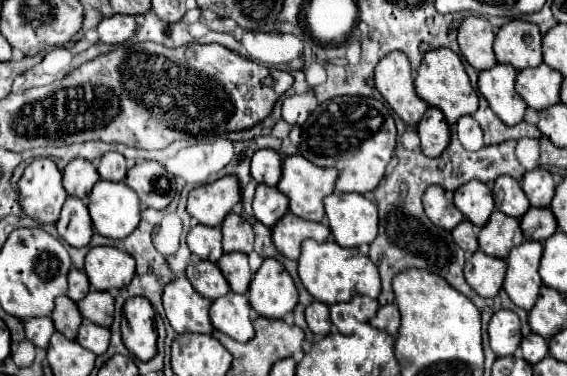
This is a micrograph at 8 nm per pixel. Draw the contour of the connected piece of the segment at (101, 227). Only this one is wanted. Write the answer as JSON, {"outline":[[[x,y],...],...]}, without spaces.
{"outline":[[[101,179],[89,195],[89,215],[97,233],[109,239],[125,239],[141,221],[141,203],[127,183]]]}

